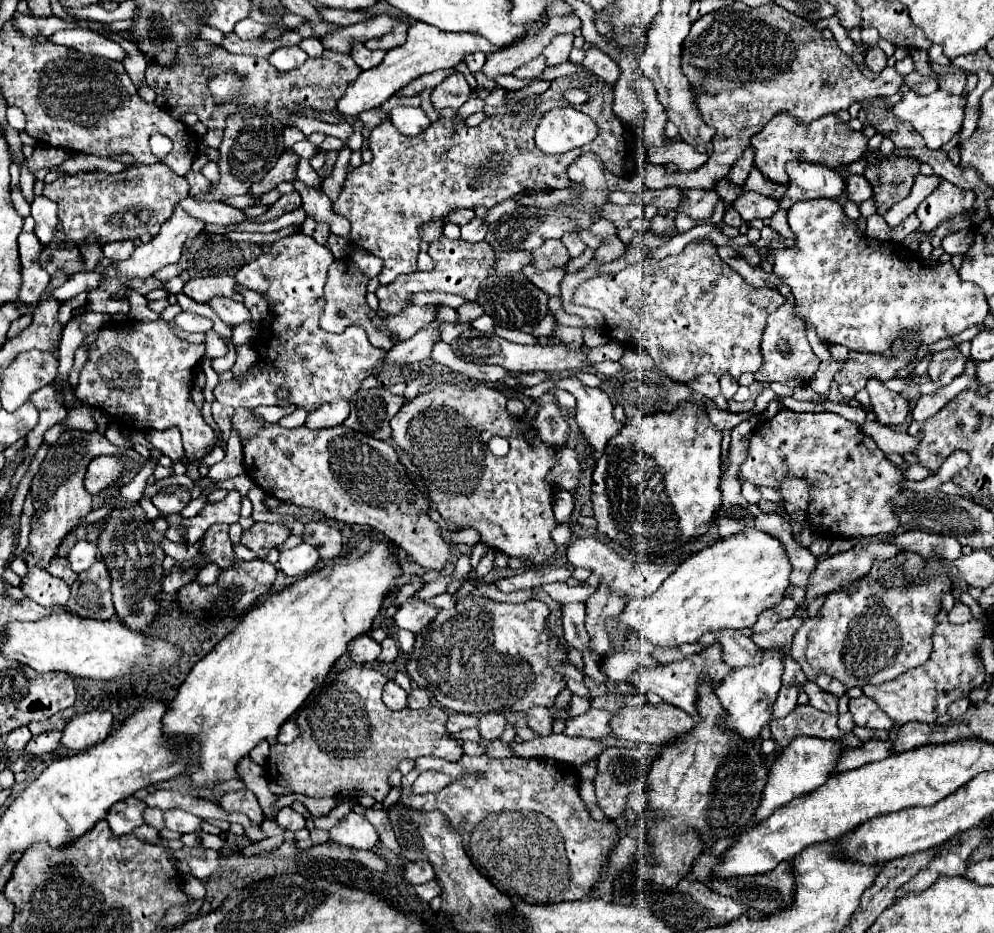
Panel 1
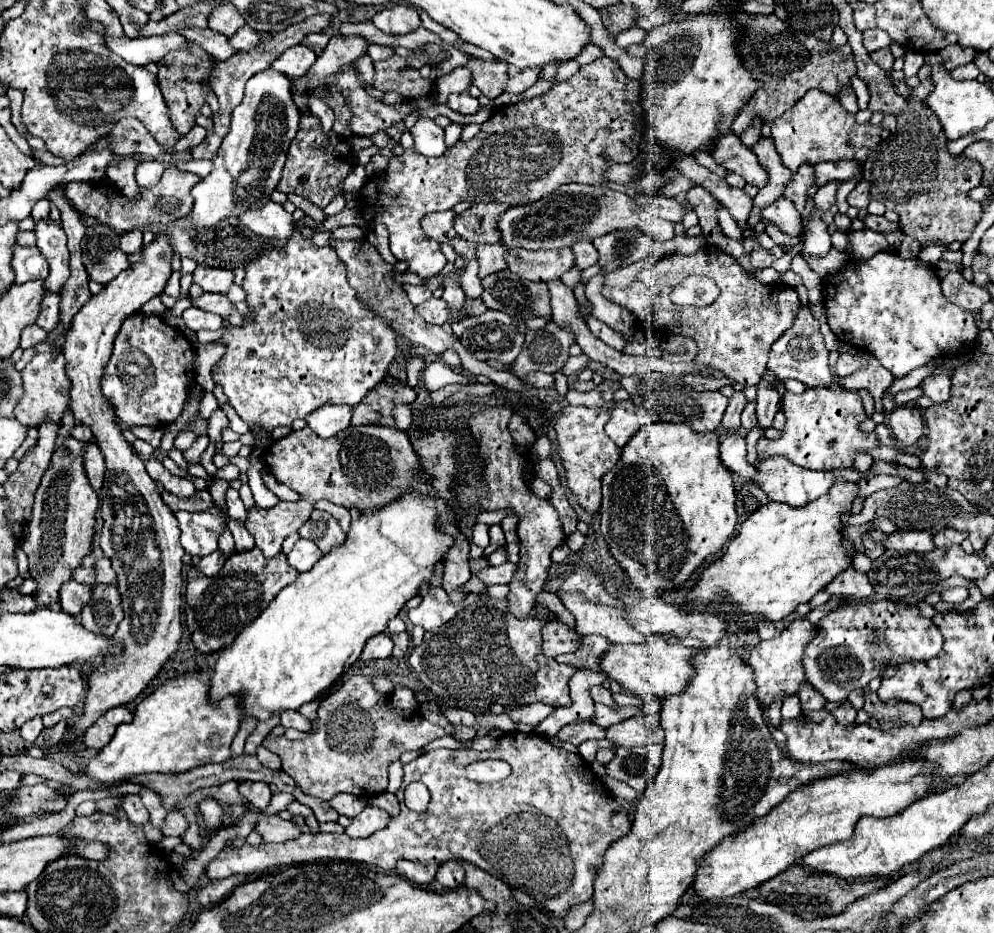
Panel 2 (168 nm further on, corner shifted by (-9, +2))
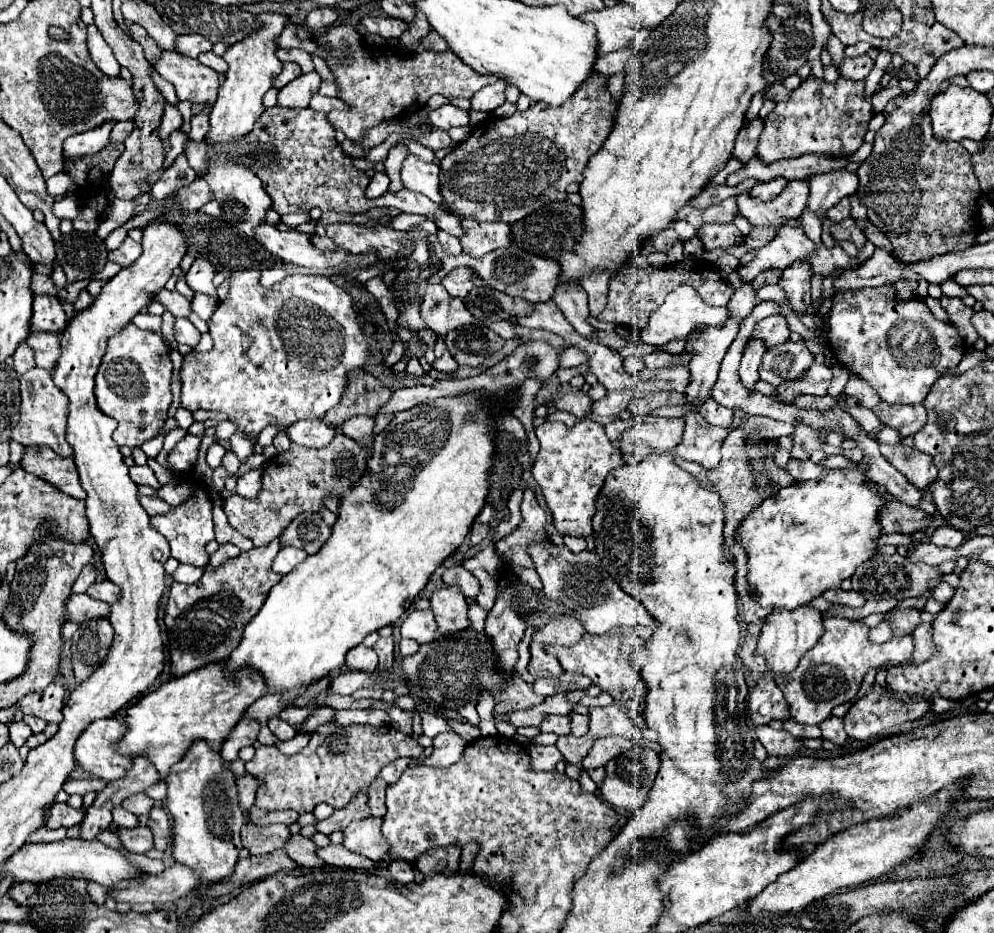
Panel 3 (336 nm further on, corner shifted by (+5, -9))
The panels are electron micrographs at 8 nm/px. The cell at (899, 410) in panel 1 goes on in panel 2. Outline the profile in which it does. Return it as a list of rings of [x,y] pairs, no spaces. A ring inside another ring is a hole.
[[[899,407],[891,413],[891,431],[901,447],[913,449],[917,441],[925,435],[925,423],[915,407]]]

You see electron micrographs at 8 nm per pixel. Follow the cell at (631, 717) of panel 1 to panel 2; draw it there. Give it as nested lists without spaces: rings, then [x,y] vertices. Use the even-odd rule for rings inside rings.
[[[637,715],[615,723],[607,729],[607,739],[613,747],[639,747],[651,743],[663,743],[663,729],[659,725],[659,715],[647,717]]]

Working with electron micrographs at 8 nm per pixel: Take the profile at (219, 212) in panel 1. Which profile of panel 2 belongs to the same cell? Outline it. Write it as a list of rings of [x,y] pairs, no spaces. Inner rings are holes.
[[[269,201],[265,207],[257,211],[243,213],[239,219],[253,233],[269,237],[269,239],[289,239],[295,231],[291,215],[283,209],[283,205],[273,201]]]

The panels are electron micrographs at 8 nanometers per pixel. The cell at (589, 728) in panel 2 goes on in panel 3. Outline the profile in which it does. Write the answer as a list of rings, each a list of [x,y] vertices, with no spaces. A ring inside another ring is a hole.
[[[531,744],[529,756],[531,756],[531,762],[533,762],[533,770],[555,770],[555,764],[563,758],[555,744],[553,746]]]

